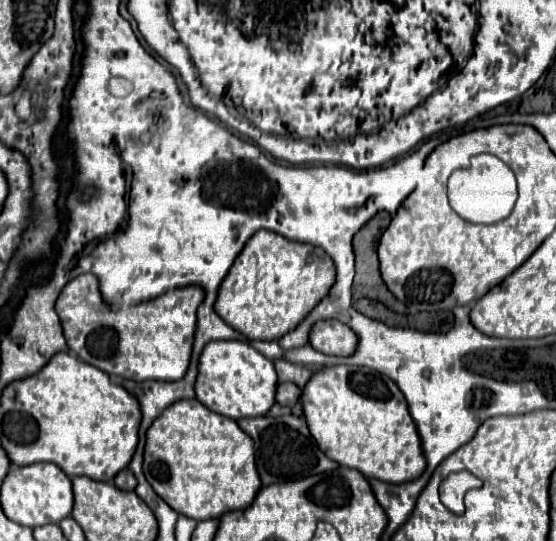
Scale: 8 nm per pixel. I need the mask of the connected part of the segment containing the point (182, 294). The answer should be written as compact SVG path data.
M82 274L66 284L56 312L60 316L68 348L90 366L120 378L136 382L144 380L180 380L190 366L194 344L194 330L198 320L198 306L204 290L200 286L182 286L166 294L138 302L132 306L110 308L98 290L94 274Z

